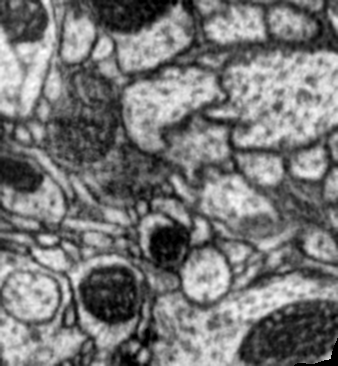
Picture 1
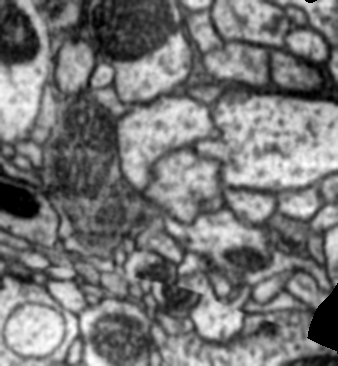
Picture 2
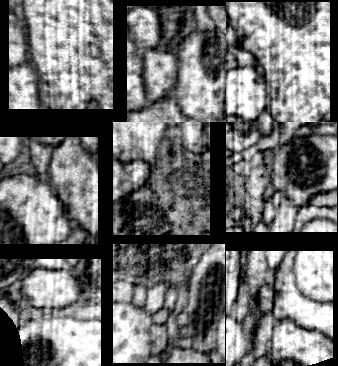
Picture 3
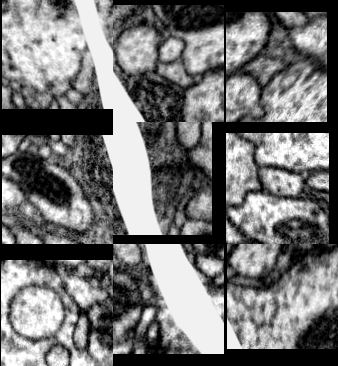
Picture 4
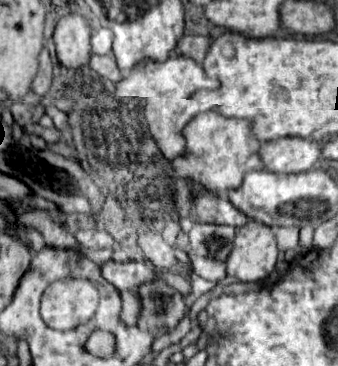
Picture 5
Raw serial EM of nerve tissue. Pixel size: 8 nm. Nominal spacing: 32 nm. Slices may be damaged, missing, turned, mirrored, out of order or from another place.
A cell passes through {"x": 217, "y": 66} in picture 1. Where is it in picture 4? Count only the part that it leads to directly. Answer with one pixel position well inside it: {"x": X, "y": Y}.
{"x": 267, "y": 69}

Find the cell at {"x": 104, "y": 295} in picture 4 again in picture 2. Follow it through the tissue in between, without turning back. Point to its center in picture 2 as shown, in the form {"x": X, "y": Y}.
{"x": 66, "y": 292}

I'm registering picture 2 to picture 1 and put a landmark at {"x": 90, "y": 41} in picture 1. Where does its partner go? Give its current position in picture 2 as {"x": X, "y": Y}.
{"x": 90, "y": 68}

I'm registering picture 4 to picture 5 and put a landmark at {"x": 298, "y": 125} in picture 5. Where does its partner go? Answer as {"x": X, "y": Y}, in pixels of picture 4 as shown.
{"x": 282, "y": 158}

